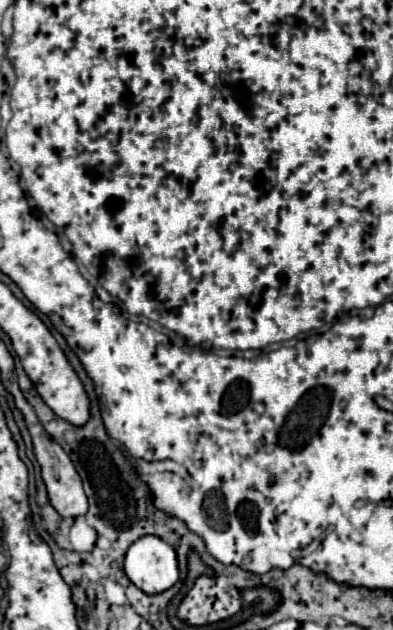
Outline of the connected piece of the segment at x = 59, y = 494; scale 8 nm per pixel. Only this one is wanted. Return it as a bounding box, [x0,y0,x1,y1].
[22,409,88,517]

